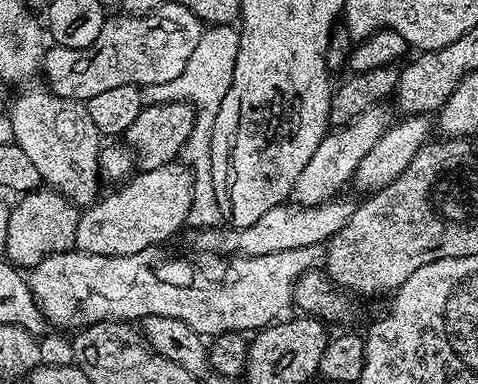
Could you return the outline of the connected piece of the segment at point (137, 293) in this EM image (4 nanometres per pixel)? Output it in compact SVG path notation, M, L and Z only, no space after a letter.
M321 245L275 251L271 255L254 257L233 255L226 259L221 255L197 255L194 261L189 257L165 257L163 250L165 249L156 247L119 257L80 251L56 253L32 266L28 270L27 280L46 322L62 330L80 331L86 325L94 325L100 321L137 323L146 317L163 315L167 319L179 319L196 333L213 339L220 333L236 333L246 331L245 329L260 331L276 322L282 316L280 313L293 305L293 288L301 272L320 266L323 261Z

